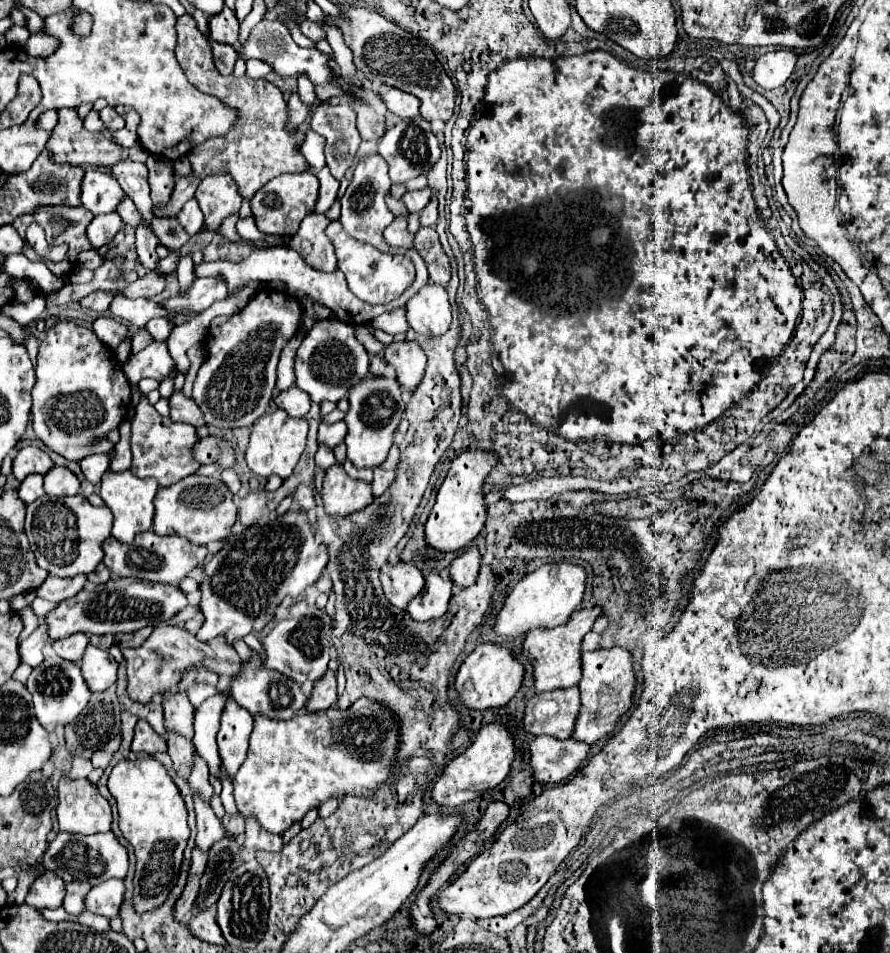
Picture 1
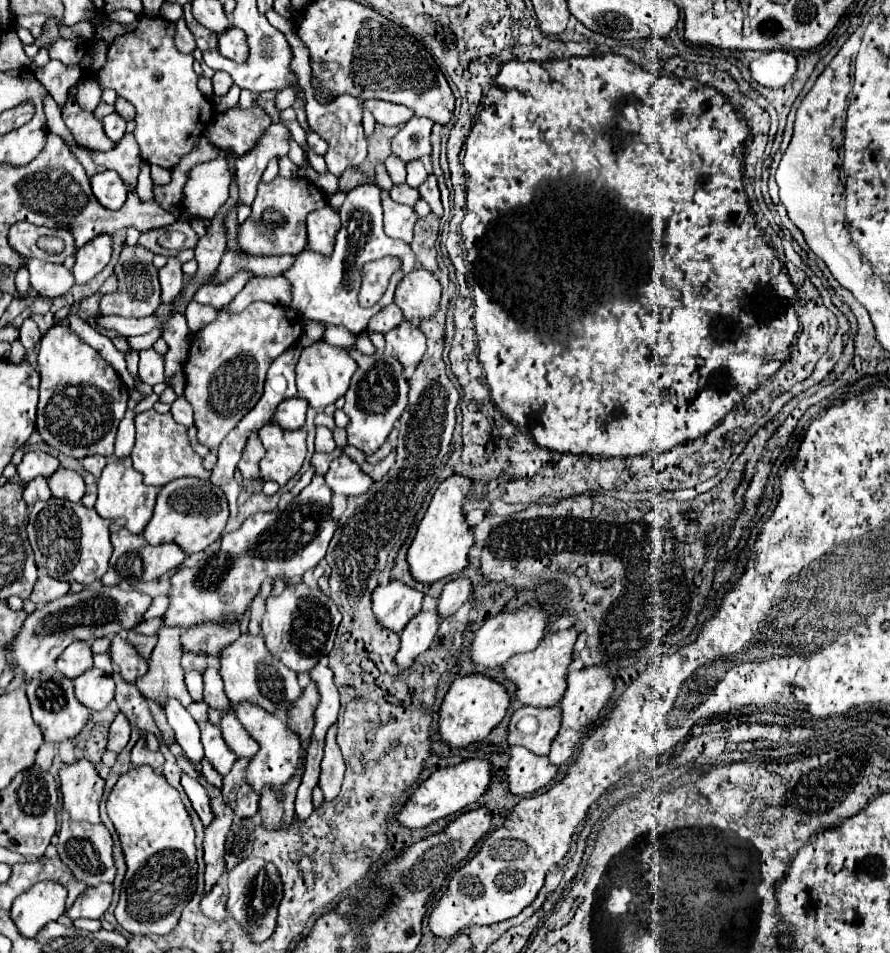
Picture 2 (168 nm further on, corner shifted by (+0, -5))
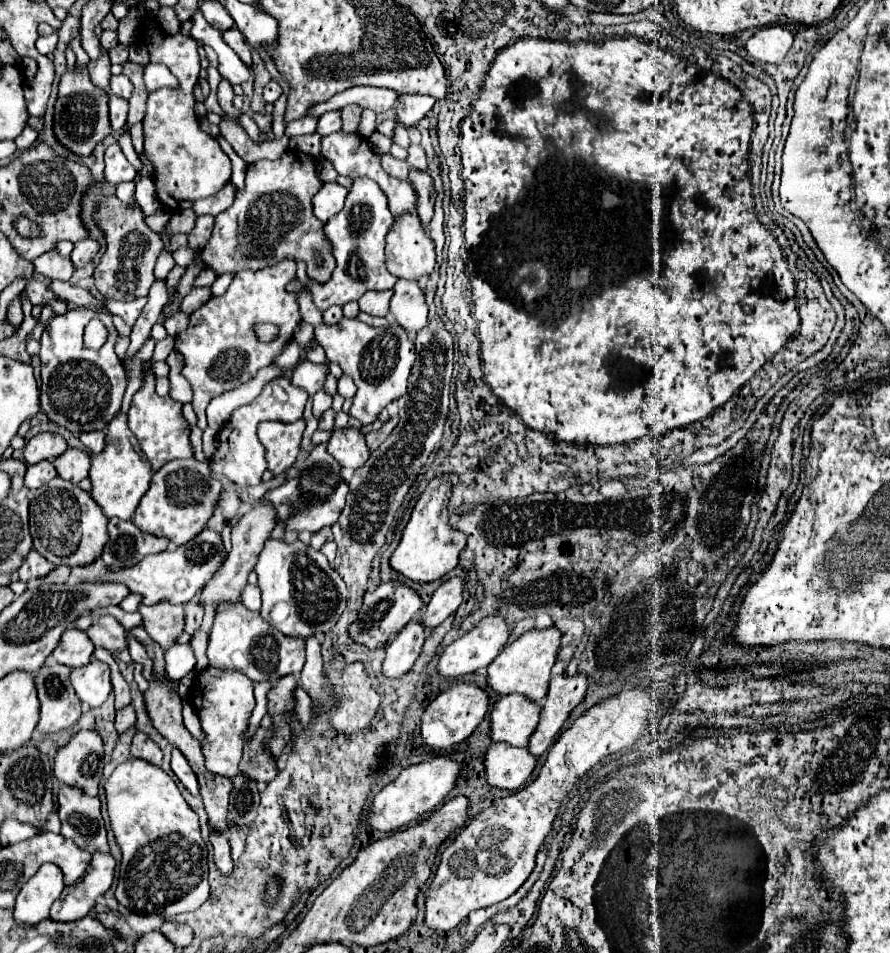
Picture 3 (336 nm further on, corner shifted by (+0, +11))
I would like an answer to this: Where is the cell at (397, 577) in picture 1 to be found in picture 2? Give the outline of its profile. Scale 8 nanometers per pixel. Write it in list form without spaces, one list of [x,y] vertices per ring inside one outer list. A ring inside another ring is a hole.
[[[389,580],[385,586],[377,586],[373,592],[373,612],[377,620],[395,632],[401,632],[405,624],[421,610],[423,594],[401,580]]]

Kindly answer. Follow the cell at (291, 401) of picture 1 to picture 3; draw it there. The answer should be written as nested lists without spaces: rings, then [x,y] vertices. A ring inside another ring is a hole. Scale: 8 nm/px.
[[[277,378],[273,382],[269,382],[263,392],[249,404],[237,408],[227,426],[219,432],[217,436],[217,450],[211,458],[211,472],[235,482],[237,486],[255,486],[261,482],[261,474],[267,470],[267,462],[265,462],[265,448],[257,438],[257,424],[263,420],[279,420],[279,422],[295,422],[299,418],[303,418],[303,408],[307,402],[307,392],[301,388],[295,388],[289,378]],[[277,384],[283,388],[283,392],[287,394],[285,402],[275,400],[271,386]]]

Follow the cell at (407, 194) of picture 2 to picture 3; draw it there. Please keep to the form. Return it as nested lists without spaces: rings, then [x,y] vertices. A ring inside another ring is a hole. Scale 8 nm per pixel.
[[[383,154],[383,156],[381,156],[381,160],[383,160],[383,162],[381,162],[381,164],[383,164],[383,168],[385,168],[391,176],[407,180],[409,166],[407,166],[407,162],[405,162],[405,160],[397,160],[397,158],[393,158],[391,154]]]

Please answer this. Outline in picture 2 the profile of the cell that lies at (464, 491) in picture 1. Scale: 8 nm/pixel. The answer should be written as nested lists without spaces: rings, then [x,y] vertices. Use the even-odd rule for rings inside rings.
[[[451,474],[447,480],[441,482],[433,500],[417,528],[417,534],[409,546],[407,562],[411,568],[411,576],[417,582],[437,582],[445,576],[457,574],[467,566],[467,554],[473,546],[473,532],[465,522],[463,514],[463,498],[473,488],[473,480],[461,474]]]

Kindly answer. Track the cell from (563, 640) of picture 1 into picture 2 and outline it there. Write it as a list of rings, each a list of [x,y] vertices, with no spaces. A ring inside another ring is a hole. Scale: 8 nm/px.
[[[575,628],[559,630],[547,634],[539,648],[533,652],[511,656],[511,660],[505,664],[505,676],[517,684],[517,700],[527,706],[555,706],[561,702],[561,696],[565,694],[565,676],[567,668],[573,662],[573,648],[577,642],[579,632]]]

